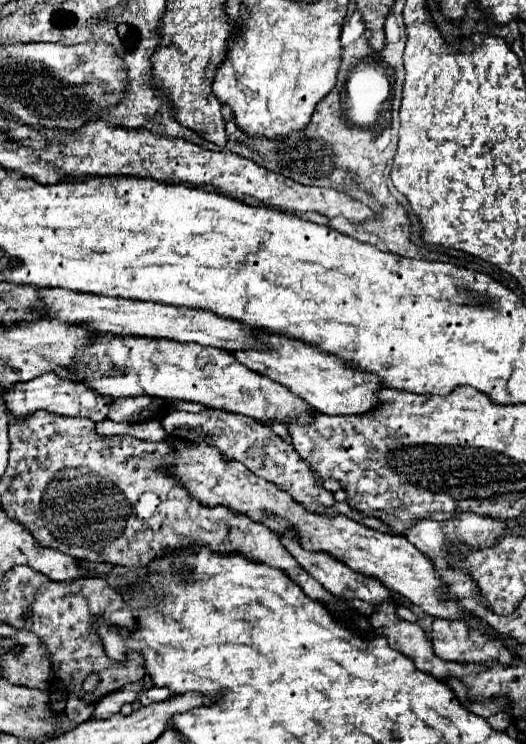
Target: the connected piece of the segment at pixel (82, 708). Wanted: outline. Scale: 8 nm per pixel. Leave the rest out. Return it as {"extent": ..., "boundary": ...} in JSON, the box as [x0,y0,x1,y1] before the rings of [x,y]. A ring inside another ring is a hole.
{"extent":[64,695,92,723],"boundary":[[[70,695],[68,701],[66,701],[66,709],[64,709],[64,715],[74,721],[74,723],[82,723],[82,721],[88,721],[90,719],[90,713],[92,713],[92,707],[90,703],[80,703],[80,699],[76,699],[76,695]]]}

